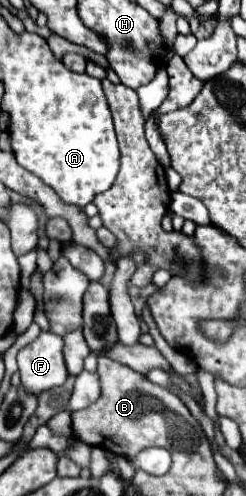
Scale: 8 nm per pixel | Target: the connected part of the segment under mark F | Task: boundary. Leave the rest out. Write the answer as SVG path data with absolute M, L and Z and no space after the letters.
M40 332L40 336L18 352L18 368L22 384L40 394L42 390L62 386L68 378L64 366L64 338L54 332Z

